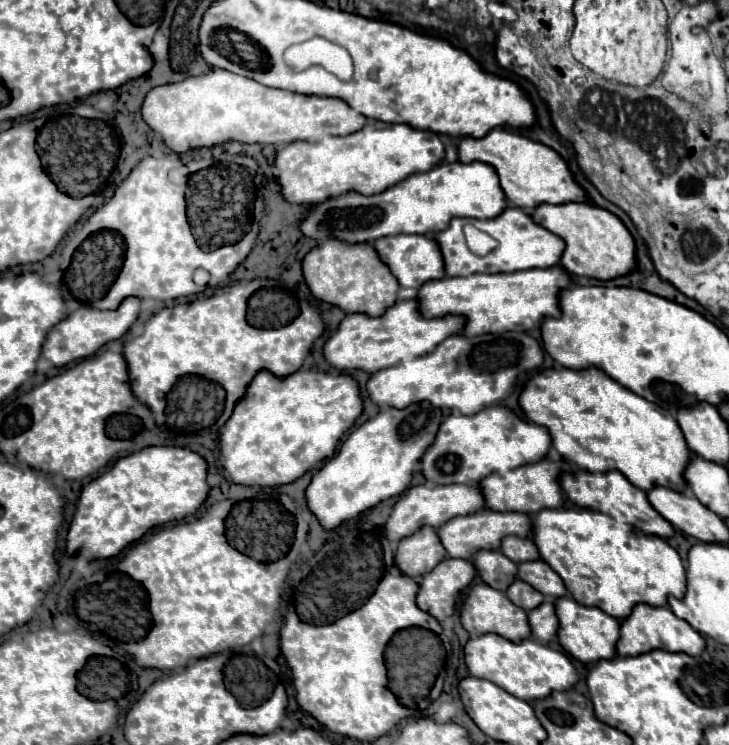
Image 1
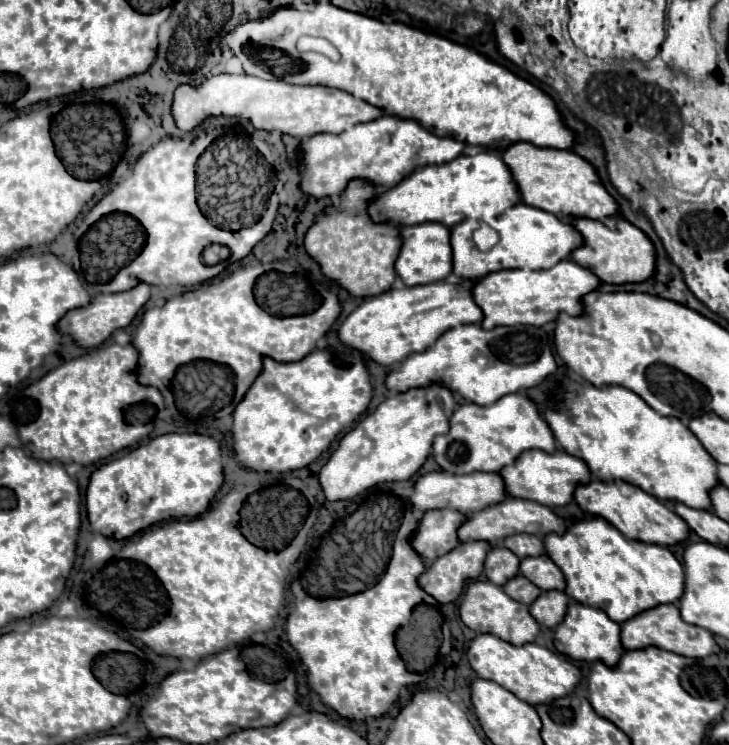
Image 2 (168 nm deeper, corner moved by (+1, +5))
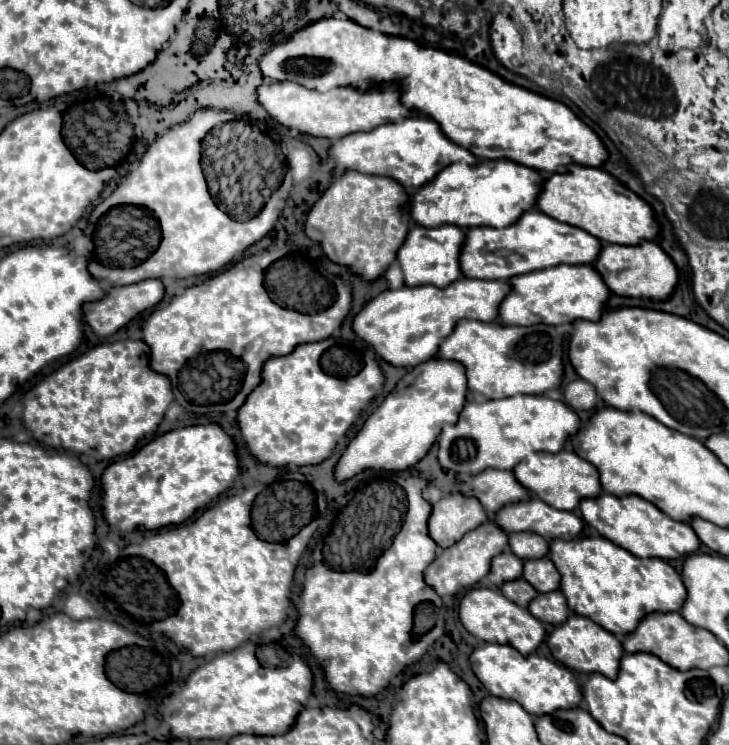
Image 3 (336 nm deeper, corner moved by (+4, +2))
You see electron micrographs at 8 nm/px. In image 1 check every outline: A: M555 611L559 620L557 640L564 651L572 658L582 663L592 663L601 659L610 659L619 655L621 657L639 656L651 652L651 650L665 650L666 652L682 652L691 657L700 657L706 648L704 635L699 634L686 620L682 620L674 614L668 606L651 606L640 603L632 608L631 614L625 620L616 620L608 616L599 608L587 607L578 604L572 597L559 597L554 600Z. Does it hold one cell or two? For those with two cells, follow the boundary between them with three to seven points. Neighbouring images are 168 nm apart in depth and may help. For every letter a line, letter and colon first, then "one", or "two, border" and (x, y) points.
A: two, border (620, 621), (619, 636), (615, 641), (616, 654)

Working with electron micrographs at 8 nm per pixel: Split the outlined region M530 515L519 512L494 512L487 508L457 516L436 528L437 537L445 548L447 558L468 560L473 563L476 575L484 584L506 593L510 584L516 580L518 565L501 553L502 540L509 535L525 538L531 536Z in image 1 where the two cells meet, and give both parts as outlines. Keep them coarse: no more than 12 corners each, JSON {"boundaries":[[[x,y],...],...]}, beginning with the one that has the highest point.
{"boundaries":[[[487,508],[436,528],[447,558],[531,536],[530,515]],[[481,550],[471,563],[484,584],[506,593],[518,565],[500,550]]]}

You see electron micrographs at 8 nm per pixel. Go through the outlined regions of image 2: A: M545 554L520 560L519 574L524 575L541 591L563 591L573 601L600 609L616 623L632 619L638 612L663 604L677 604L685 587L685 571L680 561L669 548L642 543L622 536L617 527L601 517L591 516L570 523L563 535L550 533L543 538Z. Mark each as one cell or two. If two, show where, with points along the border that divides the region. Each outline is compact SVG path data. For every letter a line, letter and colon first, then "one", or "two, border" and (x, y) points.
A: two, border (545, 554), (561, 571), (565, 581), (565, 591)

